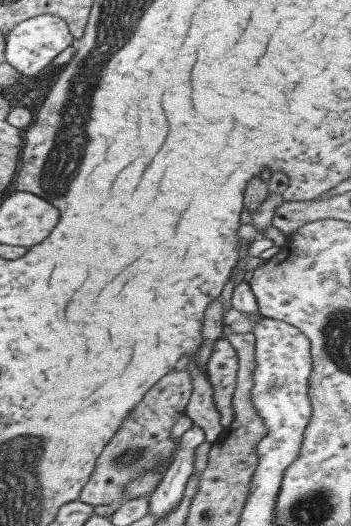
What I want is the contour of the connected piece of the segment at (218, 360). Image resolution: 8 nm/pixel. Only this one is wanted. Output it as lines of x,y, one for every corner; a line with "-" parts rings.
222,337
213,344
211,358
207,362
206,374
213,388
212,402
219,408
221,426
228,427
235,418
232,397
236,388
238,358
233,345

